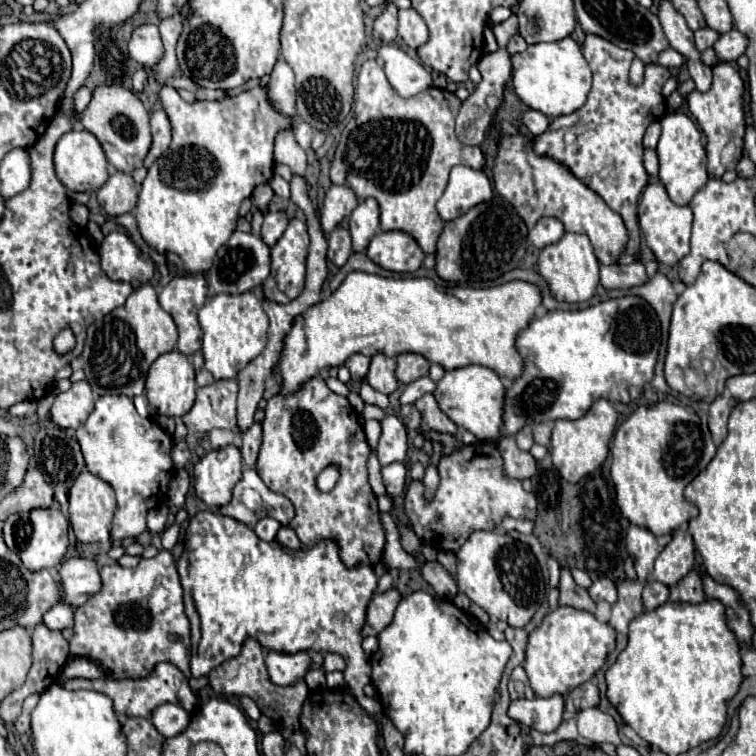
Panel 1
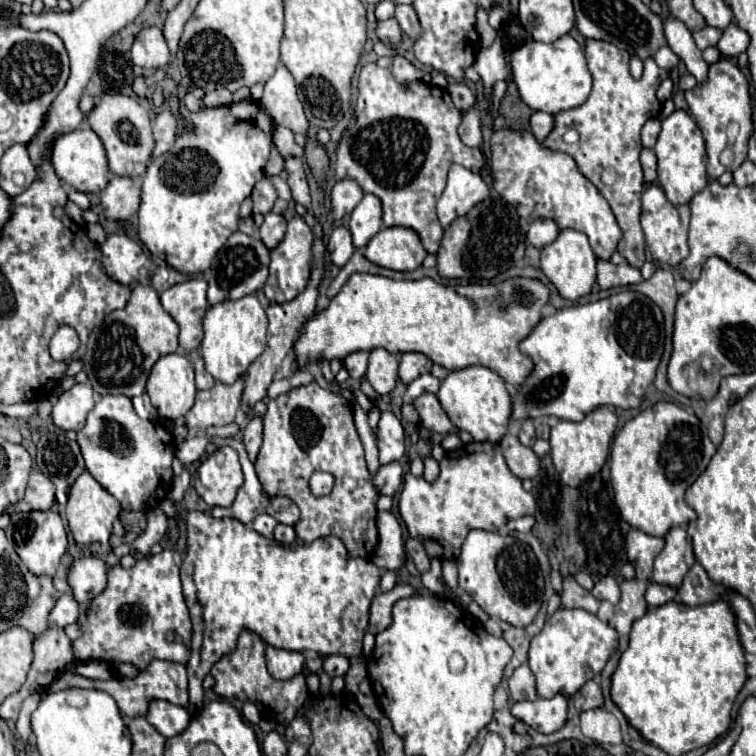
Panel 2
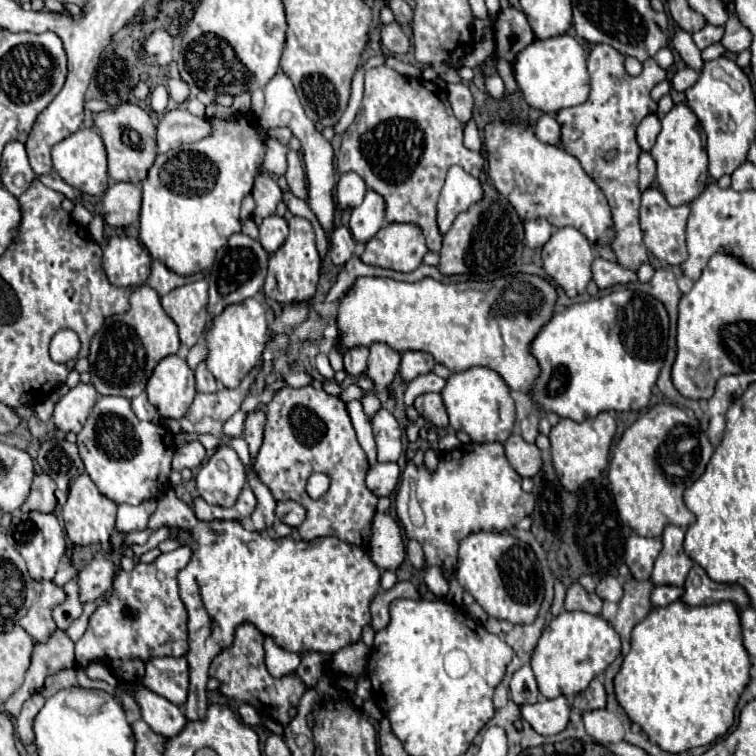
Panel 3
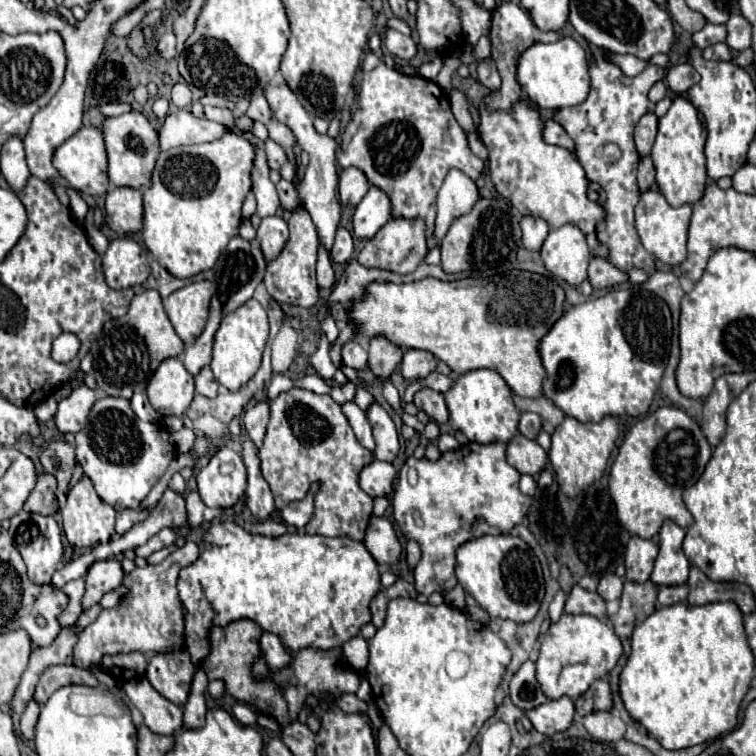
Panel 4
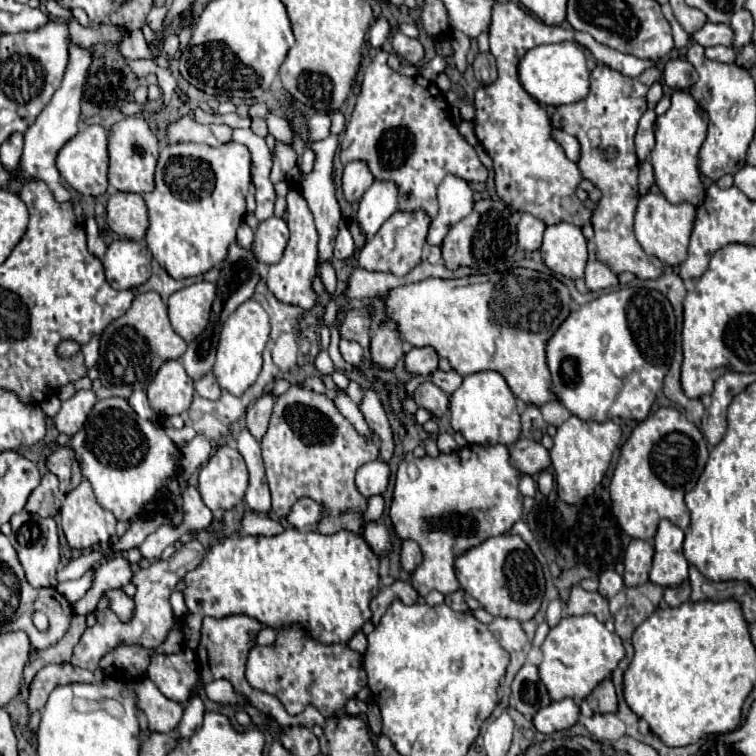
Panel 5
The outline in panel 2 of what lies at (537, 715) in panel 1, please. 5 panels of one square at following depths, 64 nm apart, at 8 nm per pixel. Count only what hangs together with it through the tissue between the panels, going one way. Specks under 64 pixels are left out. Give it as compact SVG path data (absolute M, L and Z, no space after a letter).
M556 694L554 698L538 698L534 702L514 702L512 716L542 734L552 734L564 726L566 710L566 698L562 694Z

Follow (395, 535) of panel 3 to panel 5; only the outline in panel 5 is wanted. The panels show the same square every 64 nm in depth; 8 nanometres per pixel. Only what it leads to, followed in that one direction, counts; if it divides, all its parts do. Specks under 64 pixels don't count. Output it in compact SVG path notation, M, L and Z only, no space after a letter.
M372 522L364 526L364 540L368 542L368 546L380 556L386 552L392 552L392 540L390 540L390 532L382 522Z

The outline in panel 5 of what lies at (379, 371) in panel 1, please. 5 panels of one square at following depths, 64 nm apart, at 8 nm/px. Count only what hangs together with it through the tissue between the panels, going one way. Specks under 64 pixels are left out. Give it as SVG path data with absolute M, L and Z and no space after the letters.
M382 322L372 332L372 344L370 344L370 358L378 368L392 370L396 362L402 358L402 340L396 332L396 326L392 322Z

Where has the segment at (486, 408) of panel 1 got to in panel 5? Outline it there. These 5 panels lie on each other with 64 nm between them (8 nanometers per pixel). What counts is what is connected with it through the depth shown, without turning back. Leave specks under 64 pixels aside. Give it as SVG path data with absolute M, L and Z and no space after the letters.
M484 370L466 376L460 388L450 394L448 410L454 432L460 432L470 444L512 446L520 438L520 414L516 412L516 396L498 372Z

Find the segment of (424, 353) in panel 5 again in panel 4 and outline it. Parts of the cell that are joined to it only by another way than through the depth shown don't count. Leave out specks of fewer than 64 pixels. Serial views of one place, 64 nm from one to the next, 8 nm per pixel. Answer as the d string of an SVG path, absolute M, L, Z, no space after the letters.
M408 350L402 356L402 364L400 364L402 376L406 380L424 378L430 372L434 372L434 368L436 368L436 358L430 352L424 352L424 350Z

